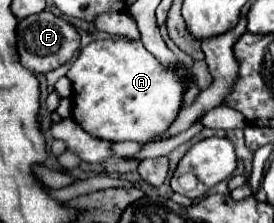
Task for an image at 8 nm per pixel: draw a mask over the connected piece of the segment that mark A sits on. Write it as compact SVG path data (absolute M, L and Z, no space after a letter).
M120 36L84 46L66 76L72 82L72 118L84 132L108 142L132 140L138 144L164 138L180 112L186 84L192 80L186 64L164 68L140 40Z

